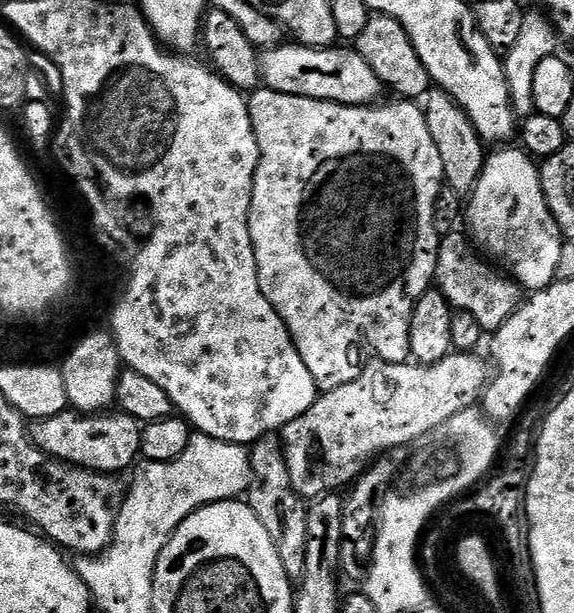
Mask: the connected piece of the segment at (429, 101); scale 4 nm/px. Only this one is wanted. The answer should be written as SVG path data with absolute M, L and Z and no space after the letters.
M437 88L431 89L424 99L424 113L428 124L428 133L440 152L440 160L444 163L445 185L455 190L460 196L469 196L474 193L476 184L482 175L482 169L488 157L487 147L484 145L481 136L476 132L472 120L448 96L448 92Z

